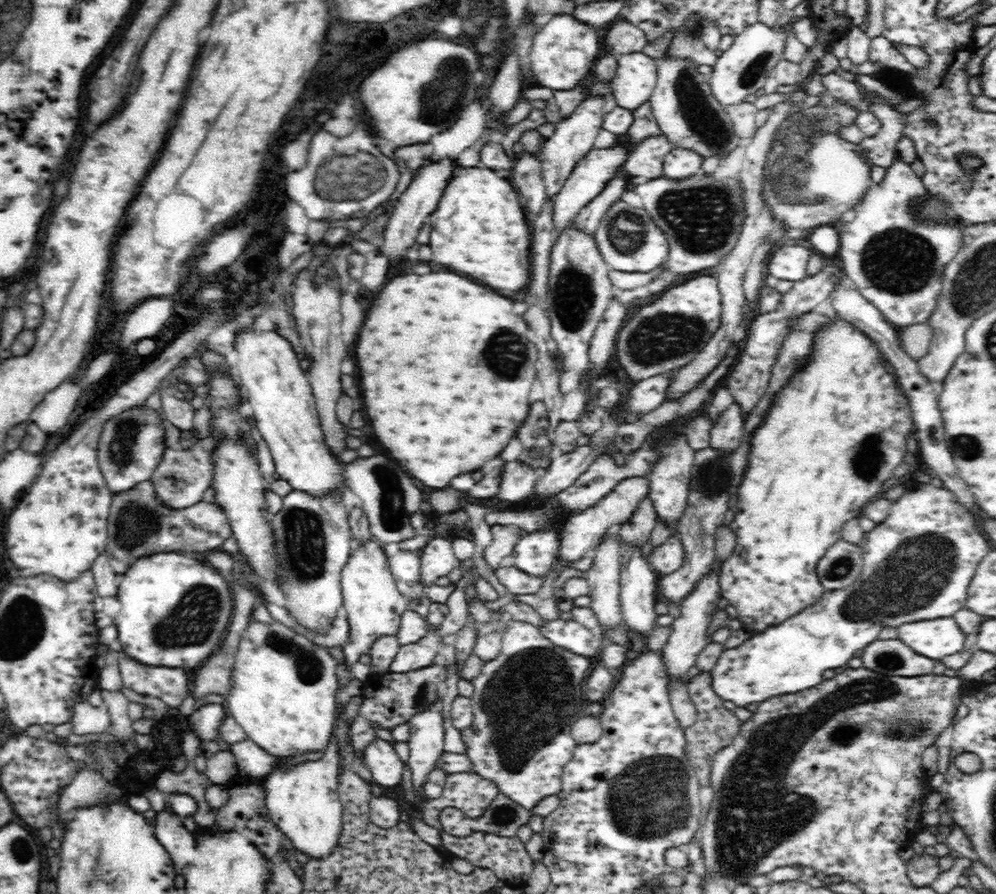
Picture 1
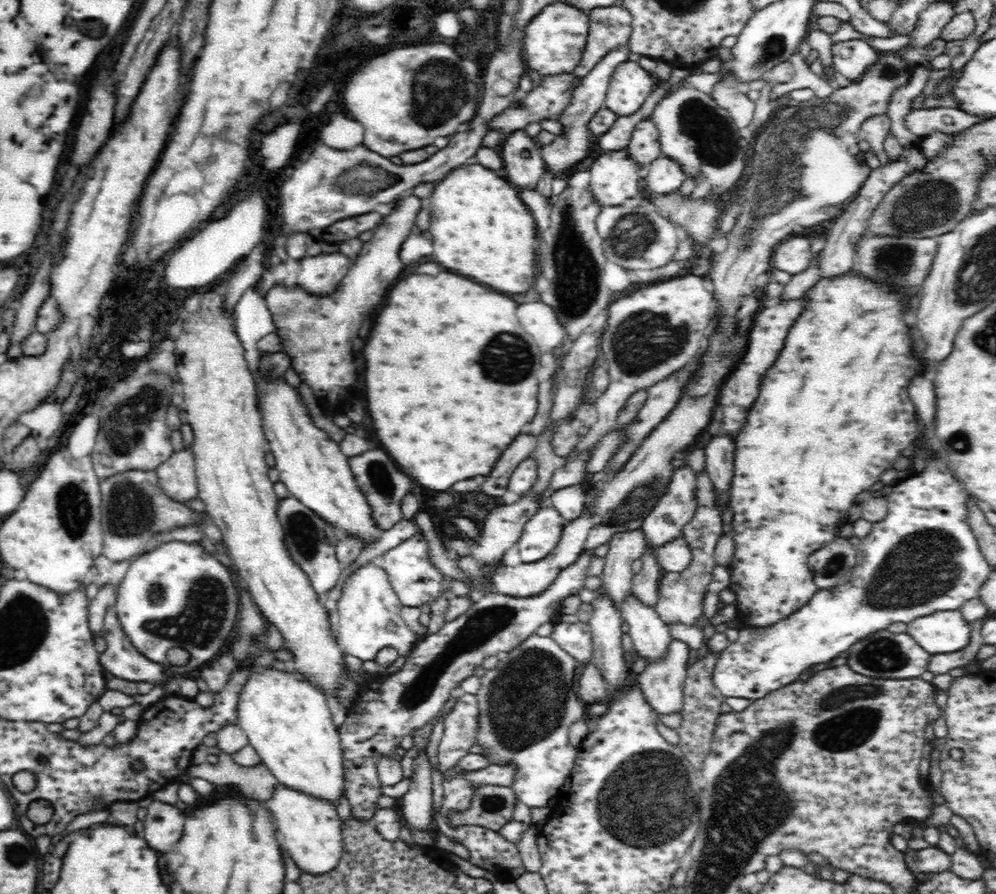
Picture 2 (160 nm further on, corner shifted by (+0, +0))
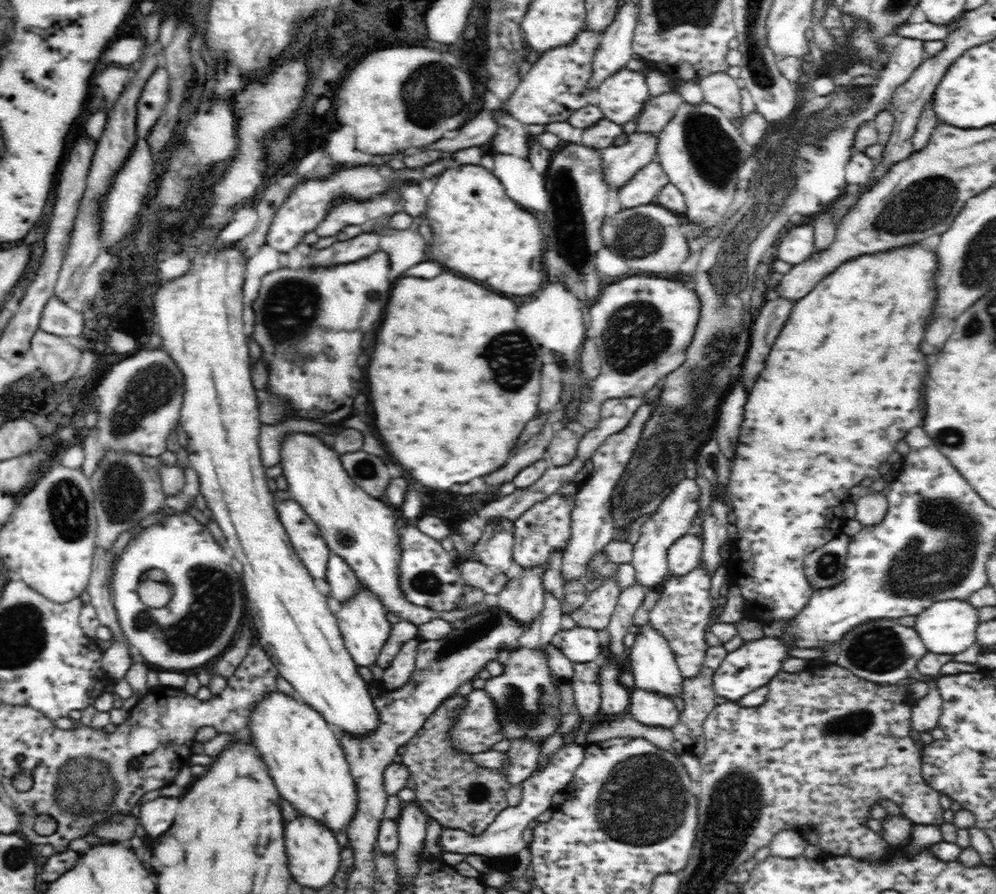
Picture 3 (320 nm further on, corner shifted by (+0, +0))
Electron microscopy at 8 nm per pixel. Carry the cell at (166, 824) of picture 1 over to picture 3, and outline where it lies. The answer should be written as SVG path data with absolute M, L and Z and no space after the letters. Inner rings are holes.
M157 794L140 804L140 814L137 818L148 834L148 846L172 826L178 806L179 797Z

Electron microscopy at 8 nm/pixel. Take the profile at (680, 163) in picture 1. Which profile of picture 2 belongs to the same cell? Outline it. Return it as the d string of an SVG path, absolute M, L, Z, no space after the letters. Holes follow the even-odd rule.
M661 157L648 165L648 174L642 187L647 194L668 194L679 188L682 182L684 171L680 169L680 165L668 157Z

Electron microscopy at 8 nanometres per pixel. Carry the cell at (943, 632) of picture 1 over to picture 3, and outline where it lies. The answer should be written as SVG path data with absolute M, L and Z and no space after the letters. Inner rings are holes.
M946 600L933 602L926 610L917 614L916 624L913 626L923 640L929 652L936 654L954 655L965 650L976 643L976 630L980 624L977 615L978 608L969 602L958 600Z

